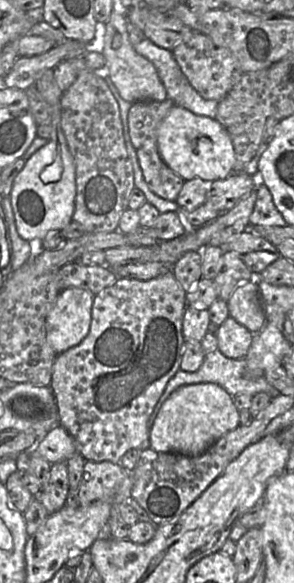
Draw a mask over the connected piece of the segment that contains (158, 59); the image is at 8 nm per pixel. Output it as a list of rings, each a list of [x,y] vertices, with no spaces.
[[[144,39],[134,46],[137,53],[150,60],[166,89],[167,98],[194,114],[216,118],[218,101],[203,98],[190,84],[176,62],[172,51]]]

